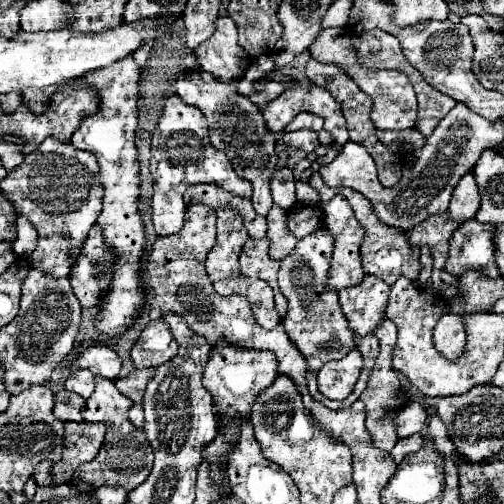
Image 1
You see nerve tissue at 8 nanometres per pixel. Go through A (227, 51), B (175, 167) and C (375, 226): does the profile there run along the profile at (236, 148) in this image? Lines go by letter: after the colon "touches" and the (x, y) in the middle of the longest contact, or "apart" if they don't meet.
A: touches (216, 78)
B: touches (214, 145)
C: apart

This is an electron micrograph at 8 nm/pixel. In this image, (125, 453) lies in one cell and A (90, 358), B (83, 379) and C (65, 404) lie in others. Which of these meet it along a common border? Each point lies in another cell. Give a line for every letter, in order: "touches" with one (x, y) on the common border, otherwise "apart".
A: touches (104, 377)
B: touches (93, 387)
C: touches (81, 409)

